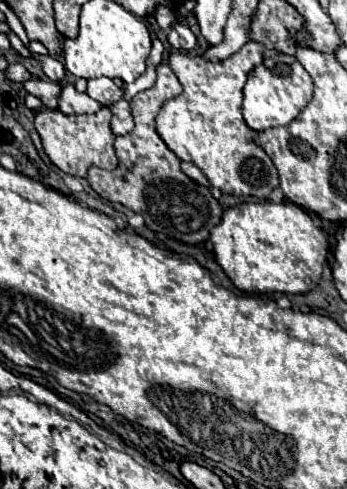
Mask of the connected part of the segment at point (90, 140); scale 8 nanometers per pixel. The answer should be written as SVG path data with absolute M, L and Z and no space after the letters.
M102 106L96 114L82 114L82 116L64 116L60 110L44 108L36 114L36 130L42 138L44 150L50 160L66 174L76 178L84 178L90 166L98 168L116 168L116 154L114 154L114 132L110 128L112 112L110 108Z

